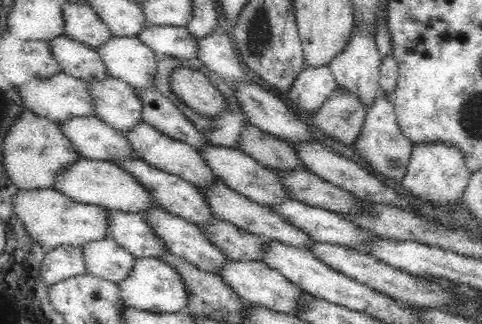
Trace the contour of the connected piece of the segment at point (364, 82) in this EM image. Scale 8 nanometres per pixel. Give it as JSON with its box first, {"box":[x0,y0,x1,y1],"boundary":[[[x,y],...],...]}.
{"box":[328,28,381,109],"boundary":[[[355,28],[350,46],[328,67],[337,88],[355,96],[359,104],[368,109],[379,95],[381,64],[374,37]]]}

